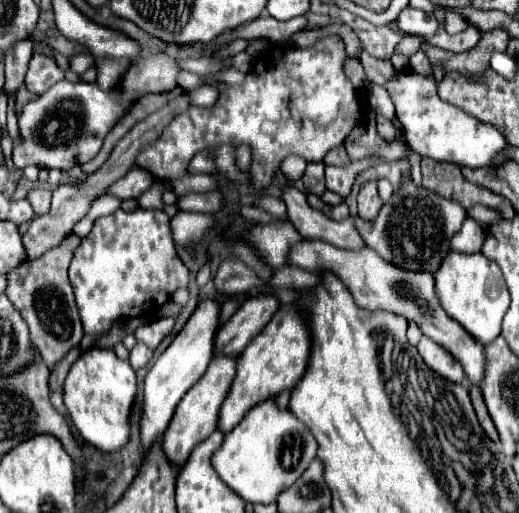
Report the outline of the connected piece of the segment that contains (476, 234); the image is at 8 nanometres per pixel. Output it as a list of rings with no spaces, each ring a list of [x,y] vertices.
[[[467,218],[463,222],[461,232],[455,236],[455,240],[451,240],[451,250],[463,254],[475,254],[483,244],[483,236],[485,236],[485,228],[477,220]]]

